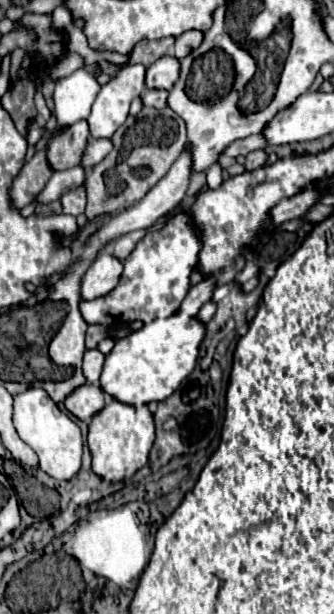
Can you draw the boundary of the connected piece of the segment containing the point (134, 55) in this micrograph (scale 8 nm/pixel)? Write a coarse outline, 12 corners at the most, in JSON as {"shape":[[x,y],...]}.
{"shape":[[172,37],[140,41],[128,63],[148,67],[162,55],[172,55]]}

